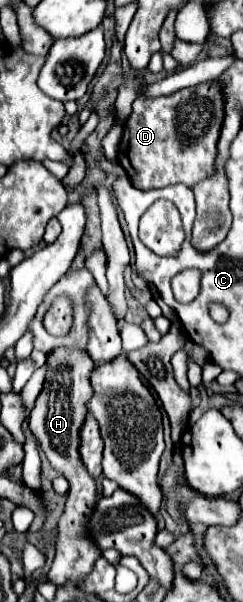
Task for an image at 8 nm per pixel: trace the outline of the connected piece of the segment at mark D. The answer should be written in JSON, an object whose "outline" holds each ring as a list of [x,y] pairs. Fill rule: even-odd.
{"outline":[[[205,83],[191,89],[181,89],[171,95],[161,97],[137,97],[132,105],[132,113],[125,121],[123,137],[119,143],[119,165],[125,169],[129,179],[135,187],[149,191],[149,189],[161,189],[167,185],[183,183],[187,187],[193,187],[195,183],[203,181],[205,177],[211,177],[215,173],[215,159],[217,159],[217,141],[219,131],[223,125],[223,95],[219,89],[219,83]]]}

